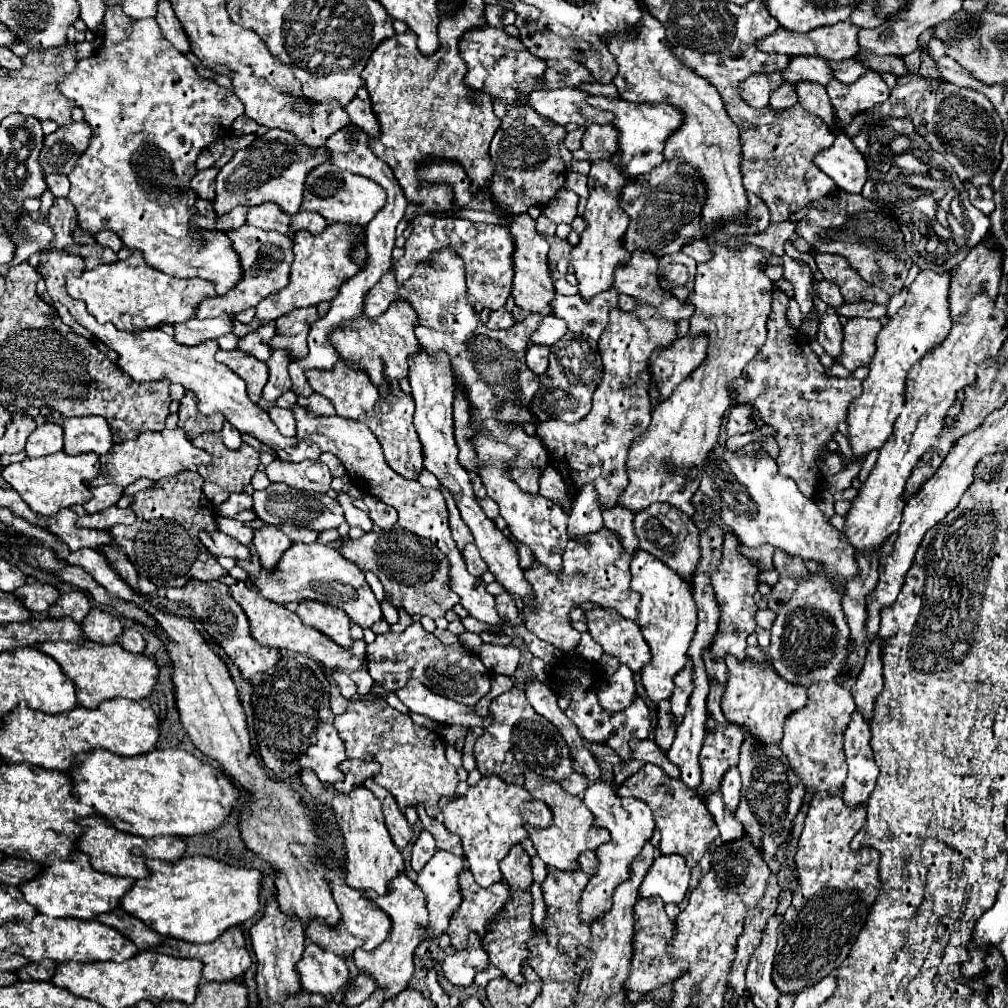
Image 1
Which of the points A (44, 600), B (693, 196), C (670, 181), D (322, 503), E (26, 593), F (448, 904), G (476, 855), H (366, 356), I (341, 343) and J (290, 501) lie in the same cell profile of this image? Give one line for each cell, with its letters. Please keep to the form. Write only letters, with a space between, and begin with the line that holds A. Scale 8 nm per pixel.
A E
B C
D J
F
G
H I

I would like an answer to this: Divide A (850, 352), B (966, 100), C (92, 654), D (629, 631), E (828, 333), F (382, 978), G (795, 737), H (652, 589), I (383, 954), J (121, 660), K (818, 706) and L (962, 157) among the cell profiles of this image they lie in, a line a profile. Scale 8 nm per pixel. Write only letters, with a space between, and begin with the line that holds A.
A
B L
C J
D
E
F I
G K
H

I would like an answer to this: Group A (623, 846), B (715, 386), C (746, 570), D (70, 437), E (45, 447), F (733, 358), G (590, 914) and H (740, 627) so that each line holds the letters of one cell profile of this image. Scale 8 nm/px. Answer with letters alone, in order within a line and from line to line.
A G
B F
C H
D
E

